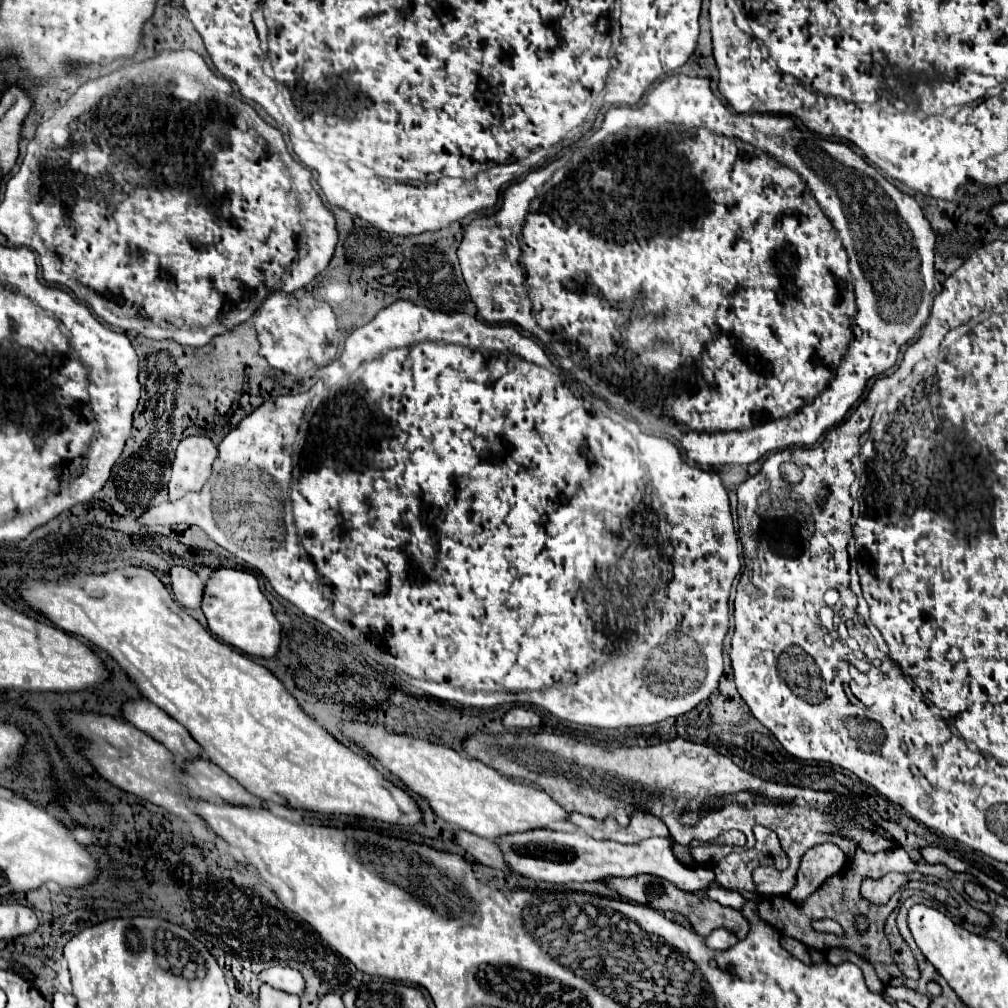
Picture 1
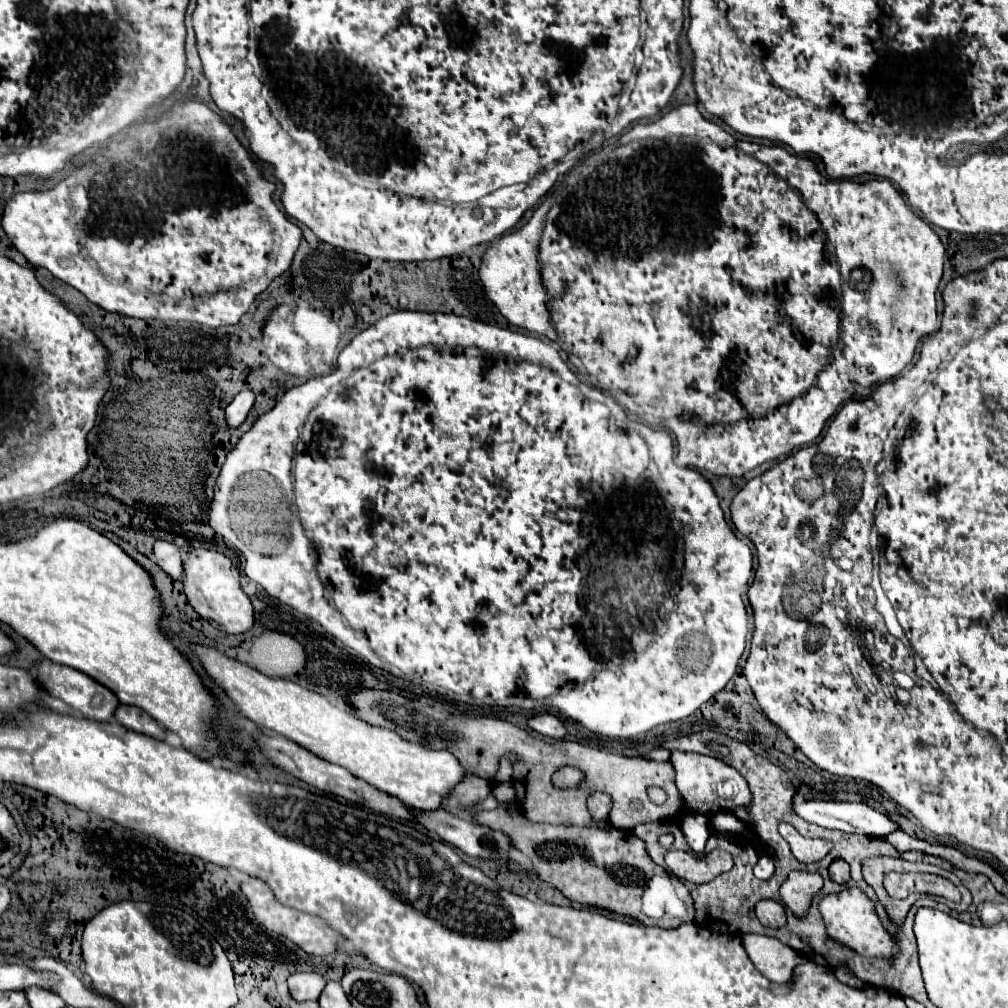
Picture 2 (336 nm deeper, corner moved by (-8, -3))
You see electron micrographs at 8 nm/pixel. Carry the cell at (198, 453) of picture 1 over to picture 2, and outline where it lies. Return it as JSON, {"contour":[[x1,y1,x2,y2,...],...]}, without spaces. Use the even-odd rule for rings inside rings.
{"contour":[[241,391,225,409,225,423,227,429,237,429,249,415,253,407,253,393,251,391]]}

